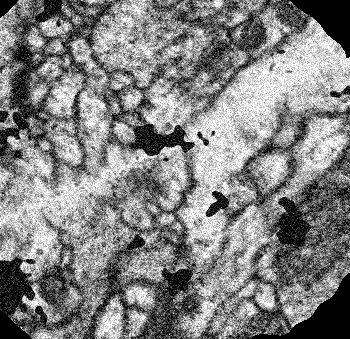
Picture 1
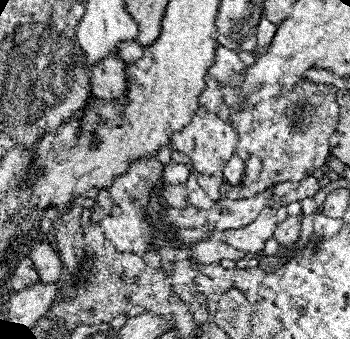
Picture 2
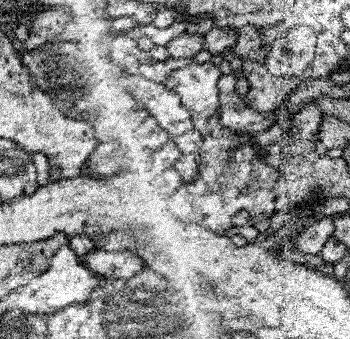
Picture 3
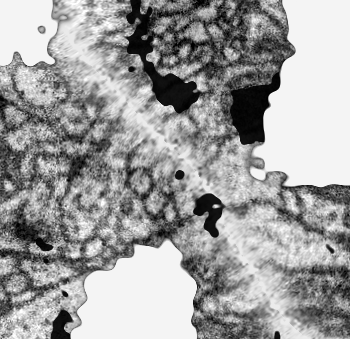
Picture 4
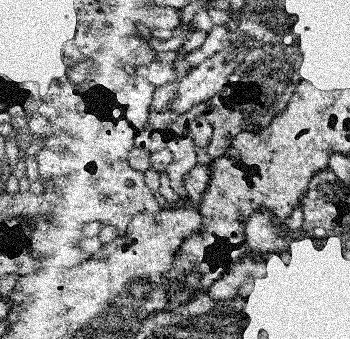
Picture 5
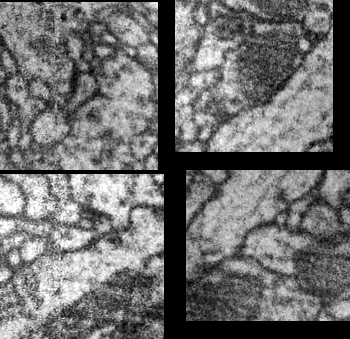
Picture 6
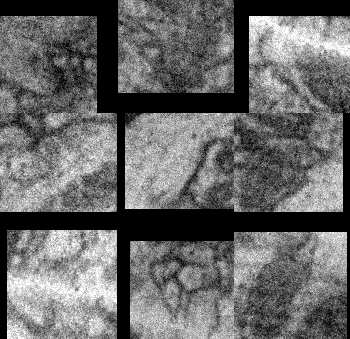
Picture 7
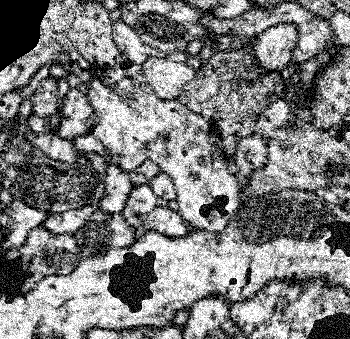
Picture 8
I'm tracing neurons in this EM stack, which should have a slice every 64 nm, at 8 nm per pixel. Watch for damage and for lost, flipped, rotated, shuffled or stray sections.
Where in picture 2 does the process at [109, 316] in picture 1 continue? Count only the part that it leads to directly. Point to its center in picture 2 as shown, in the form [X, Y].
[26, 307]

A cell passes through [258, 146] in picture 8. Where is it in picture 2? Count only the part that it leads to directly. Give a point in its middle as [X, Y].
[46, 260]

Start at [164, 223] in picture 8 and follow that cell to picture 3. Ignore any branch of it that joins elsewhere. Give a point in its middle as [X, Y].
[104, 162]

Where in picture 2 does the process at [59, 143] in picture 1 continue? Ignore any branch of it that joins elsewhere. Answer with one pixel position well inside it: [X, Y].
[206, 251]

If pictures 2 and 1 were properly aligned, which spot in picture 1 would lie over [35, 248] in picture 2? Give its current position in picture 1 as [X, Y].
[155, 297]

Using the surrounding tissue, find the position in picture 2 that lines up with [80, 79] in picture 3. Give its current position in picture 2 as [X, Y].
[294, 128]

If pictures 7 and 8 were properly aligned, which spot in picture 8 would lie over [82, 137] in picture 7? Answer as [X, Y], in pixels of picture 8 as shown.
[288, 142]

